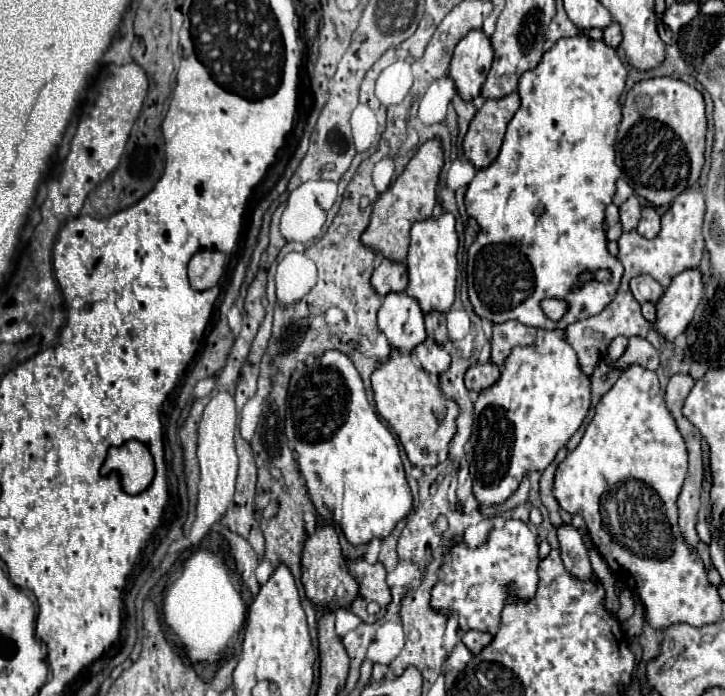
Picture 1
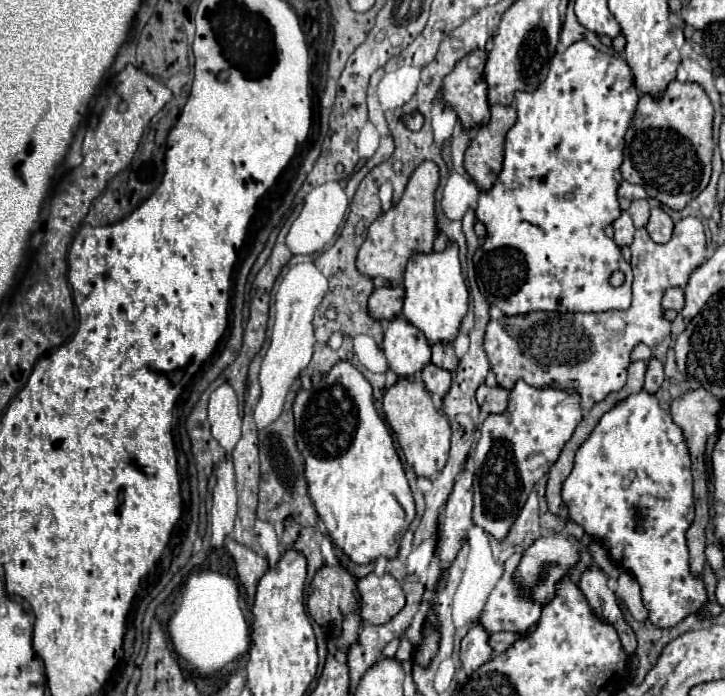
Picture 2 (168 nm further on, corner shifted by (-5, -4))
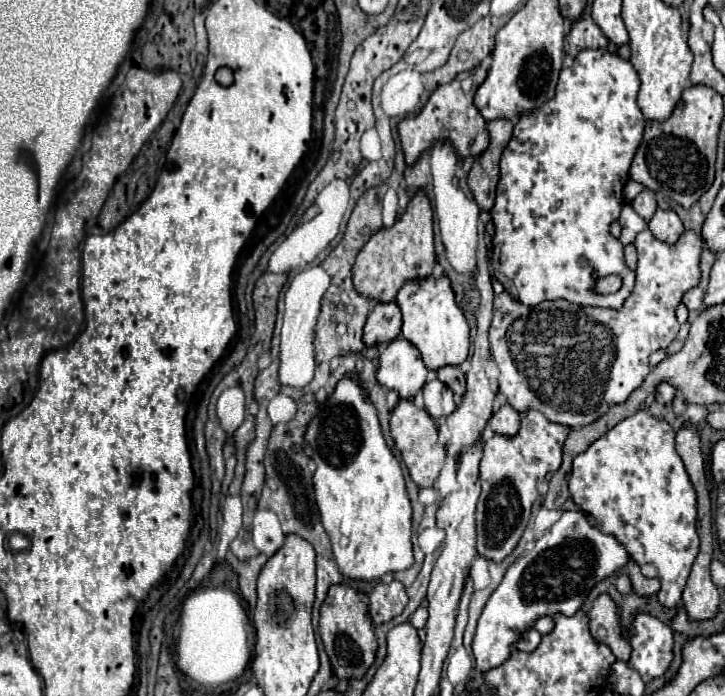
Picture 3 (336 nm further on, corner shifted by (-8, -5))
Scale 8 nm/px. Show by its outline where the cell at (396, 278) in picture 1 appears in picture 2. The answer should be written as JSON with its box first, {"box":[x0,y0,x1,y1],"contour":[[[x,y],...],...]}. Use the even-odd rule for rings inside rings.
{"box":[368,283,404,319],"contour":[[[384,283],[382,287],[374,289],[368,301],[368,311],[376,319],[392,319],[402,313],[402,303],[404,303],[404,287]]]}

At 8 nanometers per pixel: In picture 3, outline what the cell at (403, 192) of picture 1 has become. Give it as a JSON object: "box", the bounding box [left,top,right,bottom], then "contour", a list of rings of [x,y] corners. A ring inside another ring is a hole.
{"box":[353,192,435,302],"contour":[[[419,192],[407,206],[407,212],[397,218],[391,228],[383,228],[369,238],[369,242],[357,254],[353,266],[353,284],[355,290],[377,302],[393,302],[399,288],[417,278],[431,276],[435,266],[435,248],[433,248],[433,210],[423,192]]]}

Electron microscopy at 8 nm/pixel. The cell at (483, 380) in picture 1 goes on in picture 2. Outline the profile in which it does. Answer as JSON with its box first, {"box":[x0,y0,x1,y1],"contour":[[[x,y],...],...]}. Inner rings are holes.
{"box":[476,383,508,413],"contour":[[[486,383],[480,385],[480,389],[476,391],[476,399],[478,405],[484,413],[502,413],[508,405],[508,391],[500,385],[496,387],[488,387]]]}

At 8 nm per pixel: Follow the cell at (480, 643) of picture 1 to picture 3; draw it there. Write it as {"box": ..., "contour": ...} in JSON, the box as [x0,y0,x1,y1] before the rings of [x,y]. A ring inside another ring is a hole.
{"box":[517,628,541,652],"contour":[[[531,628],[529,632],[525,632],[523,636],[521,636],[521,640],[517,642],[517,650],[523,650],[523,652],[533,652],[537,646],[539,646],[539,642],[541,642],[541,634],[535,630],[535,628]]]}

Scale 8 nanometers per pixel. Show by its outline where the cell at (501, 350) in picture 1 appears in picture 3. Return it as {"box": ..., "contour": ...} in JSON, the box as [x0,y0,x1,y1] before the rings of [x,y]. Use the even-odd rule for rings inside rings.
{"box":[489,230,703,428],"contour":[[[643,230],[635,238],[635,248],[639,254],[635,288],[619,310],[579,306],[567,300],[547,300],[529,308],[507,292],[495,296],[489,342],[499,366],[499,392],[517,412],[539,410],[549,422],[569,428],[587,426],[599,420],[611,406],[625,402],[629,394],[643,384],[645,376],[651,372],[649,356],[657,350],[665,350],[679,332],[675,308],[681,304],[683,294],[699,284],[699,256],[703,244],[691,230],[687,230],[675,244],[659,242],[650,230]]]}

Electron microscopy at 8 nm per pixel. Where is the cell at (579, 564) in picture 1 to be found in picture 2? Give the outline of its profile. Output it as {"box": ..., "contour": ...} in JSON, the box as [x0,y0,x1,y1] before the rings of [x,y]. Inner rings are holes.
{"box":[580,563,636,655],"contour":[[[594,563],[590,567],[584,569],[582,577],[580,577],[580,589],[584,593],[584,597],[588,599],[590,607],[594,609],[596,615],[600,615],[602,619],[606,619],[608,623],[612,623],[622,639],[624,651],[628,655],[632,655],[636,651],[636,639],[634,639],[634,631],[630,629],[630,625],[624,621],[622,611],[616,603],[614,593],[608,589],[608,577],[602,573],[600,567],[596,567]]]}

